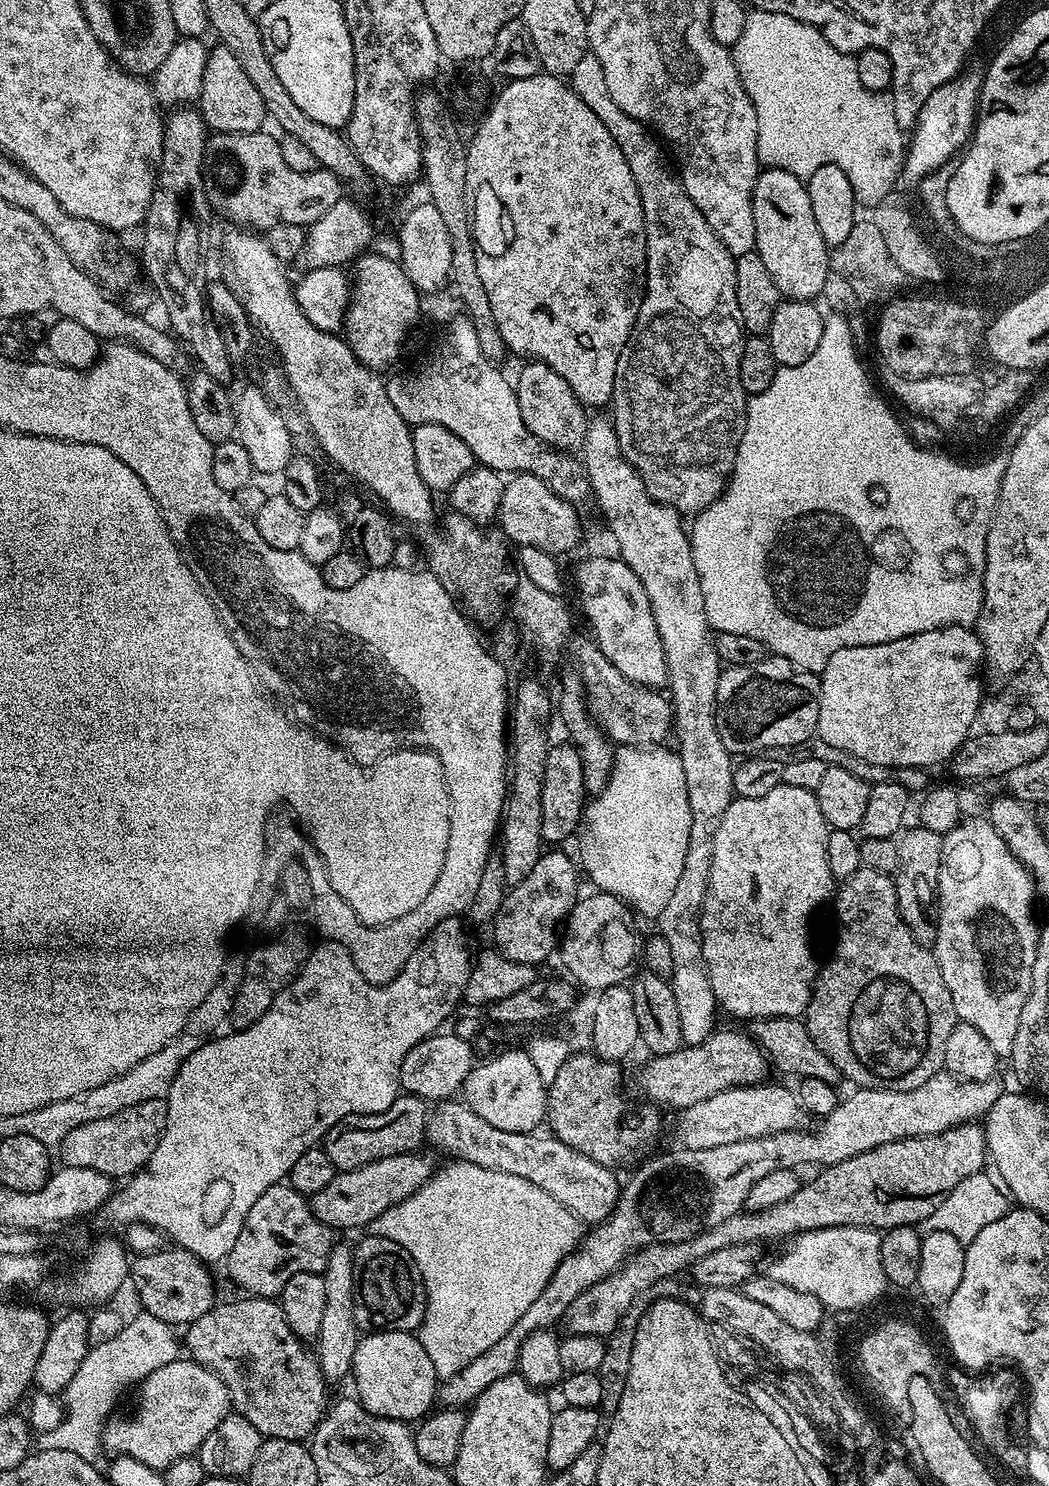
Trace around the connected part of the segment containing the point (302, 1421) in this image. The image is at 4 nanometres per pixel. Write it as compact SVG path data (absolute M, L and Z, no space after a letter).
M240 1298L233 1304L217 1303L202 1318L187 1325L182 1344L187 1355L213 1372L226 1386L232 1399L235 1415L246 1418L250 1426L259 1430L261 1437L273 1440L307 1441L316 1431L316 1425L324 1419L329 1407L329 1389L320 1373L320 1361L290 1330L279 1303L272 1298Z

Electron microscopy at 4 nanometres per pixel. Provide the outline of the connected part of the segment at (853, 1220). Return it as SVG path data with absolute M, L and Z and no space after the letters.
M969 1122L967 1124L959 1124L956 1128L947 1128L945 1132L939 1132L933 1136L915 1136L914 1138L905 1138L904 1140L895 1140L890 1142L886 1146L878 1146L874 1150L869 1152L863 1152L857 1156L851 1156L846 1158L842 1162L837 1164L827 1165L826 1170L820 1170L820 1173L813 1178L812 1181L807 1181L806 1186L801 1187L800 1191L796 1193L795 1197L790 1200L785 1200L783 1204L776 1205L775 1208L767 1208L764 1212L749 1212L747 1210L741 1210L733 1214L730 1218L726 1218L726 1222L720 1222L718 1226L714 1226L706 1232L699 1232L694 1238L690 1238L686 1242L674 1242L673 1244L648 1244L647 1247L640 1249L635 1253L634 1258L629 1259L627 1263L623 1265L619 1270L612 1273L612 1275L606 1277L604 1280L598 1281L594 1286L590 1286L582 1294L578 1294L578 1298L574 1298L574 1302L570 1302L570 1310L566 1310L564 1319L562 1321L563 1327L568 1327L567 1331L571 1335L577 1336L578 1334L590 1334L591 1336L599 1336L601 1338L608 1338L608 1335L615 1330L620 1324L620 1319L628 1312L628 1307L631 1306L635 1300L636 1295L639 1294L643 1288L648 1288L651 1284L656 1284L659 1280L664 1279L666 1276L672 1276L675 1272L691 1269L692 1265L697 1264L702 1258L706 1258L710 1254L714 1254L718 1250L726 1250L726 1246L734 1246L735 1244L748 1244L751 1242L765 1242L764 1240L776 1240L779 1236L788 1236L792 1238L801 1232L810 1232L813 1228L871 1228L873 1230L887 1230L890 1228L897 1228L898 1226L906 1226L907 1224L913 1226L923 1225L926 1218L930 1218L930 1214L934 1214L934 1210L938 1210L938 1206L942 1206L942 1202L950 1193L952 1193L959 1184L971 1181L973 1177L977 1175L976 1171L980 1167L985 1167L986 1161L989 1159L988 1154L988 1142L984 1137L983 1127L979 1123Z

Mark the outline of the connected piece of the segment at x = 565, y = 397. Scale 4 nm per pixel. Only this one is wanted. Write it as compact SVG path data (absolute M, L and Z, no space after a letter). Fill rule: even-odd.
M540 360L525 365L525 368L514 376L518 410L522 410L522 422L526 422L534 438L547 444L549 448L555 448L557 452L579 453L586 442L586 430L590 419L586 406L576 397L574 390L570 390L566 378L562 378L558 370L550 370L550 366L546 366Z

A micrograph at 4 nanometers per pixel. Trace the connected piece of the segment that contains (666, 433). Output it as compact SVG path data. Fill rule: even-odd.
M591 54L584 56L570 75L570 83L578 98L582 98L582 102L586 102L594 114L598 114L602 126L606 126L614 142L618 142L618 150L622 150L630 165L630 174L634 174L644 211L648 247L644 300L640 304L628 345L620 355L610 419L616 427L626 462L634 466L648 493L659 504L668 504L678 513L695 514L720 499L727 488L746 426L744 415L748 409L748 396L742 390L738 374L746 333L740 325L736 297L736 262L728 247L710 230L698 206L690 202L679 175L657 137L630 118L626 110L618 110L618 102L614 102L614 98L610 98L610 90L606 90L606 78L598 58Z

